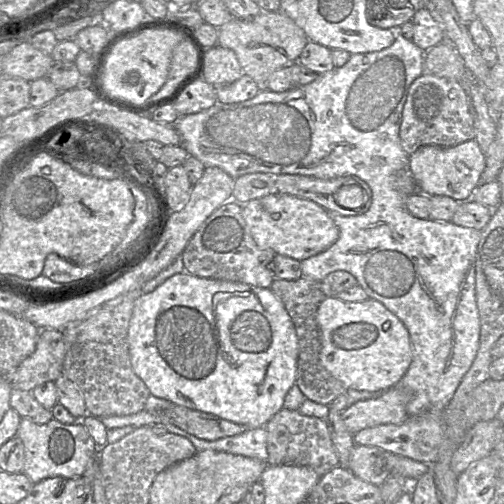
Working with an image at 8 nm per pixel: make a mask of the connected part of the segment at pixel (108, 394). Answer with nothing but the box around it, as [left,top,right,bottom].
[62,289,150,416]

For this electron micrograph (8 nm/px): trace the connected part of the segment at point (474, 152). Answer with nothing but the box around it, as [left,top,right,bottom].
[409,140,486,202]

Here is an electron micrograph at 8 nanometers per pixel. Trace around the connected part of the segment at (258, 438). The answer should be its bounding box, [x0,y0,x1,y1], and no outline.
[160,421,267,462]

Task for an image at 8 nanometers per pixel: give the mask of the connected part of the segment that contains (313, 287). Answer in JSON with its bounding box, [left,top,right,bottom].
[270,278,347,405]

